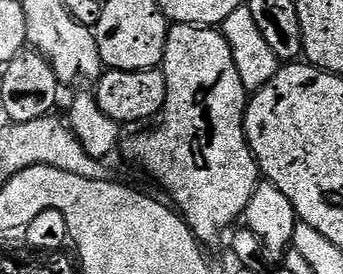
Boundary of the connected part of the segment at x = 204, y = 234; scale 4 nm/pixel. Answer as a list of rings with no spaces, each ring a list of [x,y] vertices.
[[[189,23],[169,26],[162,70],[166,81],[166,101],[159,120],[160,127],[130,136],[128,155],[164,186],[169,195],[167,198],[193,235],[201,244],[207,245],[214,242],[235,219],[237,222],[243,216],[246,205],[250,205],[250,197],[254,197],[254,189],[262,181],[260,166],[252,156],[244,132],[244,113],[248,110],[250,93],[242,85],[238,65],[234,65],[234,53],[230,53],[230,45],[220,29],[192,27]]]

